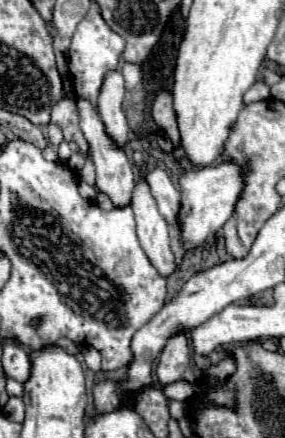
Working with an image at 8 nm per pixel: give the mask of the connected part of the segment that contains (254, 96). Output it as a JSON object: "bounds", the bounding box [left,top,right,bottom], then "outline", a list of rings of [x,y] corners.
{"bounds":[245,78,269,104],"outline":[[[259,78],[259,80],[245,92],[245,104],[257,102],[257,100],[265,100],[265,98],[269,98],[269,86]]]}

